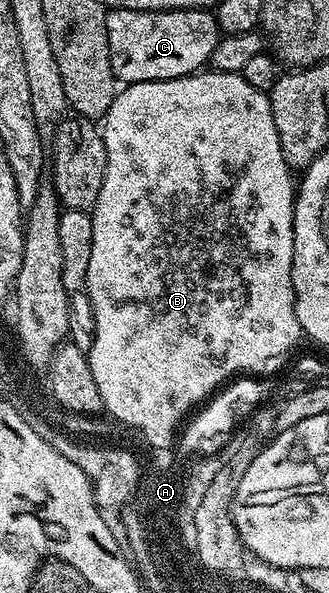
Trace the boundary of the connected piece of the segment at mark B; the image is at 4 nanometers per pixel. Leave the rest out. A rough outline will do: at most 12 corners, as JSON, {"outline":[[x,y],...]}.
{"outline":[[204,69],[103,115],[87,352],[175,431],[269,372],[297,183]]}

